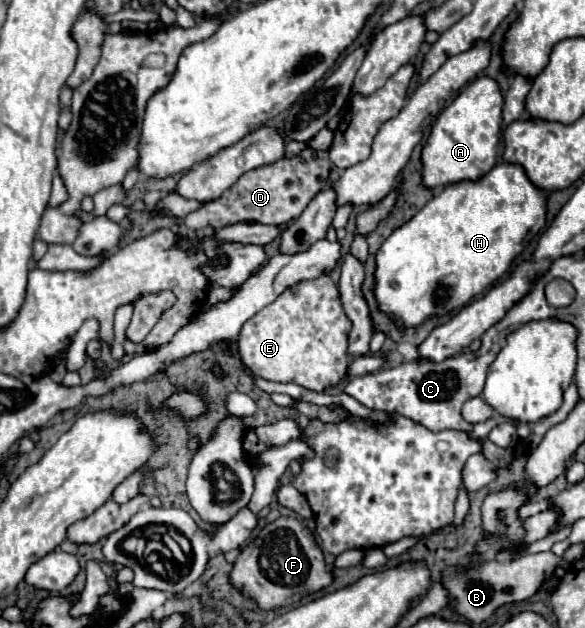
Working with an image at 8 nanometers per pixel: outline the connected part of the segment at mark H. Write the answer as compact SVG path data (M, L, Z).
M500 162L496 164L490 172L486 172L480 180L462 180L462 182L456 182L456 184L448 184L444 190L436 192L436 196L410 220L406 222L406 226L400 226L398 230L394 230L394 234L390 234L390 238L380 246L378 254L376 254L376 298L378 298L378 304L380 304L380 310L388 312L396 322L398 326L418 326L422 322L426 322L430 316L446 316L446 314L452 314L454 310L466 306L474 294L480 294L484 292L484 288L488 288L490 284L494 284L500 276L504 276L512 262L522 254L524 246L524 238L528 234L528 230L540 220L540 218L546 218L546 202L538 202L542 198L542 190L538 190L538 186L534 186L524 168L520 164L508 164L508 162Z

